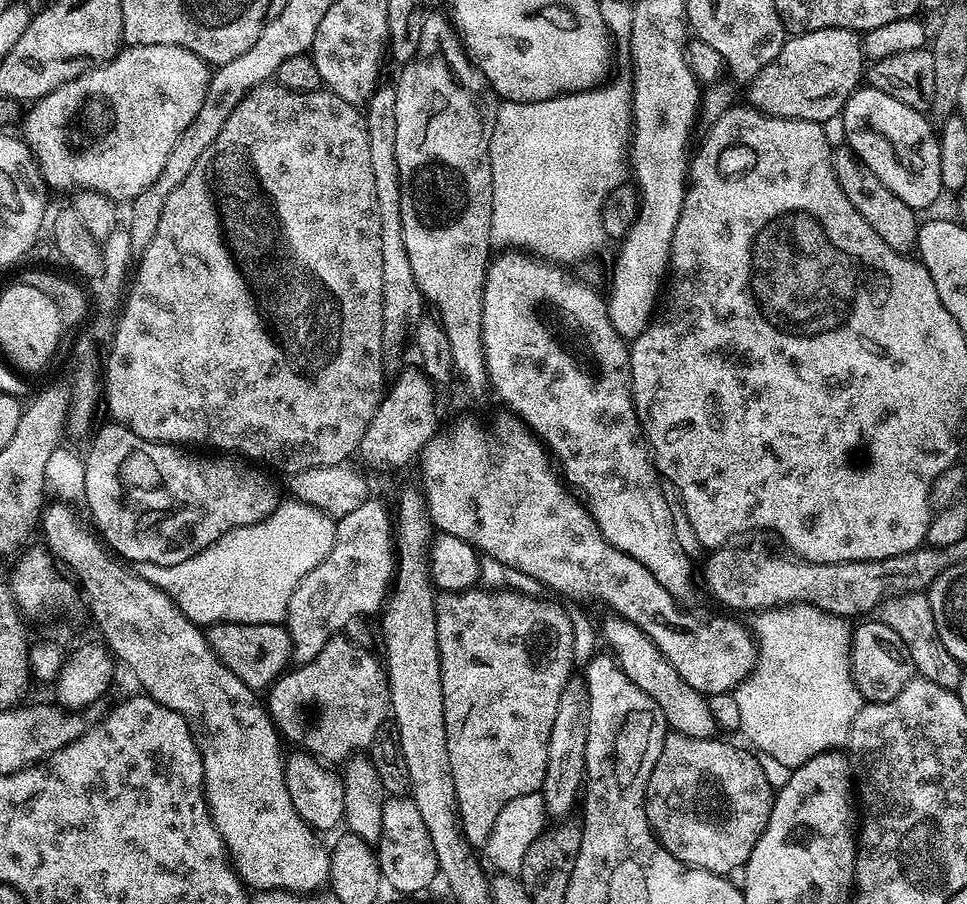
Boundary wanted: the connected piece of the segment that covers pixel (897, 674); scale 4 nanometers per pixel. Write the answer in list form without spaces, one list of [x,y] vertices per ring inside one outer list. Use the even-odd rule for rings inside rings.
[[[868,618],[857,624],[860,625],[851,629],[852,642],[848,649],[852,680],[865,701],[873,704],[890,702],[890,698],[913,683],[916,667],[910,658],[910,650],[906,650],[906,642],[902,642],[902,638],[898,638],[898,634],[894,634],[894,630],[890,630],[883,619]]]

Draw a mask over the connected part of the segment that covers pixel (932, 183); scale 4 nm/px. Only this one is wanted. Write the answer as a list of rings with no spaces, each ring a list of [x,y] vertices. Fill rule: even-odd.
[[[861,86],[852,93],[842,113],[845,120],[847,147],[857,156],[906,206],[922,210],[944,191],[940,165],[940,137],[923,112],[890,98],[882,90]]]

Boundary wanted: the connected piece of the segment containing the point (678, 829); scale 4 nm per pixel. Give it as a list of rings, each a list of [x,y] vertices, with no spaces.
[[[669,731],[662,742],[662,754],[658,754],[658,762],[654,762],[654,770],[646,782],[644,809],[652,833],[667,852],[674,854],[674,858],[692,868],[728,876],[743,869],[758,838],[762,838],[768,829],[774,790],[762,774],[762,766],[758,766],[758,755],[747,747],[735,748],[720,739],[724,738],[703,740]]]

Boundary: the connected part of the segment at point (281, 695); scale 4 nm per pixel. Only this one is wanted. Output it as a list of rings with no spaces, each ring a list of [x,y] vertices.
[[[344,634],[334,636],[326,646],[322,646],[322,654],[296,666],[300,668],[285,671],[266,692],[268,716],[277,732],[287,743],[289,740],[293,744],[293,749],[308,753],[325,766],[343,765],[367,750],[374,738],[374,730],[378,730],[378,726],[382,726],[390,716],[388,674],[383,663],[377,657],[375,660],[362,645],[346,637]]]

